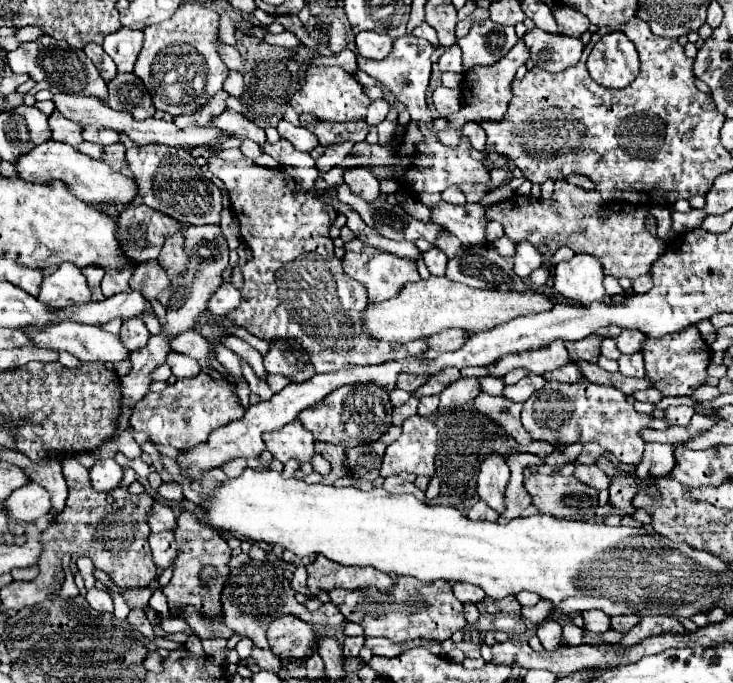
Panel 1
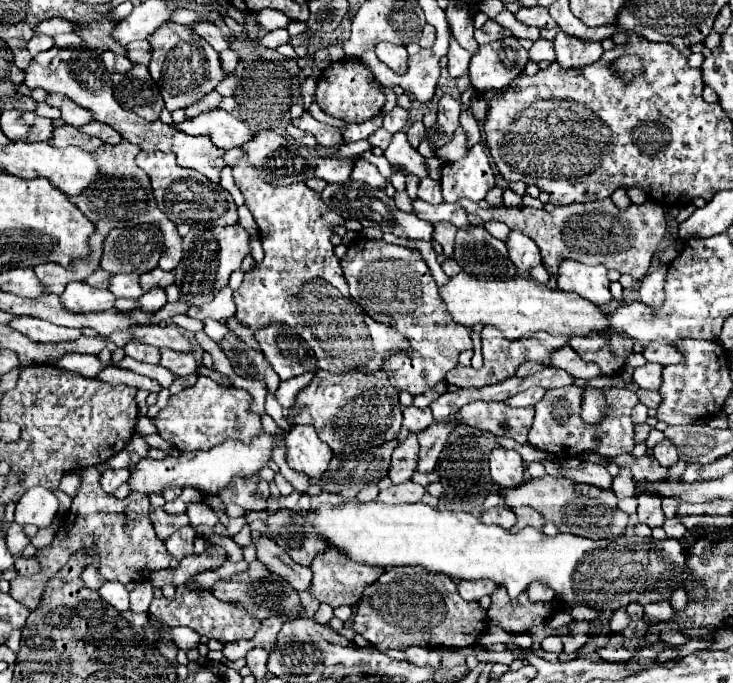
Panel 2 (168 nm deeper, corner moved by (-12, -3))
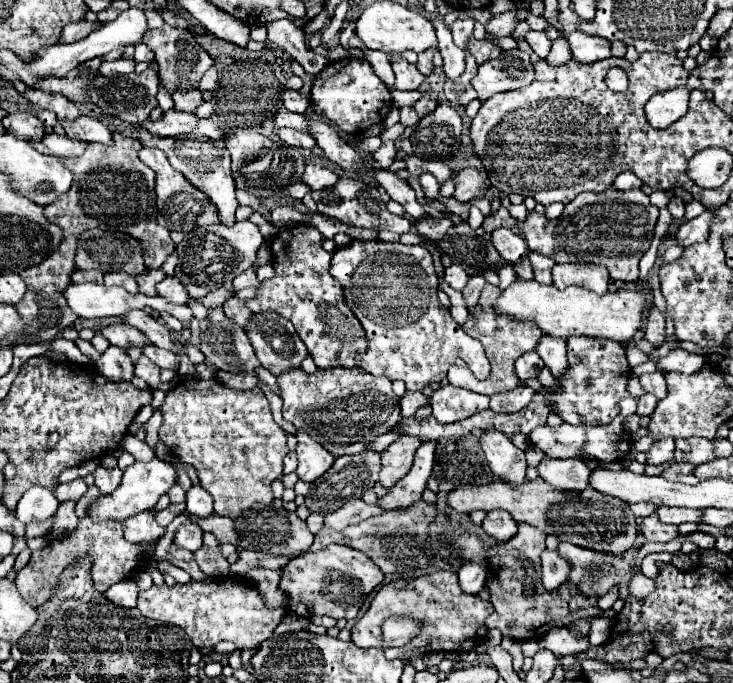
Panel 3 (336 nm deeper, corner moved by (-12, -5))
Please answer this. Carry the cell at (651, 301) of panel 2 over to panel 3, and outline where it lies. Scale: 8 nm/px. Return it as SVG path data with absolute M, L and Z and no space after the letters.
M652 306L646 316L646 330L644 330L646 340L650 340L654 346L660 346L664 342L664 326L666 326L664 314L656 306Z

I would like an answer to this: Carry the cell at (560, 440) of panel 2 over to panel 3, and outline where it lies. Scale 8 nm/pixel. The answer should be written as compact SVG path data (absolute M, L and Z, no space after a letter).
M628 396L620 400L620 414L606 426L594 426L594 428L582 428L582 426L572 426L568 422L562 422L560 426L538 426L532 430L528 436L534 446L538 446L546 456L550 458L596 458L602 462L620 462L626 458L632 446L630 434L624 430L624 420L636 412L638 400L634 396Z

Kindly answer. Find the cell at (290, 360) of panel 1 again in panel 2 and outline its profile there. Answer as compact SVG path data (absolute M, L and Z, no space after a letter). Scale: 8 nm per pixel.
M272 322L266 328L256 330L254 338L280 380L300 376L302 372L318 370L316 358L308 342L300 338L296 328L290 328L284 322Z

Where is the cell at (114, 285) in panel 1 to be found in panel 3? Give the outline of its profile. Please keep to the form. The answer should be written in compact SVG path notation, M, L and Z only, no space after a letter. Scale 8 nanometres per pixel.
M124 272L104 274L104 284L106 284L106 286L122 286L122 288L126 288L130 294L136 294L136 292L138 292L138 284L136 284L134 276L124 274Z

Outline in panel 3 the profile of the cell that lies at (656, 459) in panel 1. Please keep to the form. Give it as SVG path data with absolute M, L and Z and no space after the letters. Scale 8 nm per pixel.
M664 438L664 440L656 440L650 450L646 452L648 456L648 464L666 464L672 462L674 458L674 440L672 438Z

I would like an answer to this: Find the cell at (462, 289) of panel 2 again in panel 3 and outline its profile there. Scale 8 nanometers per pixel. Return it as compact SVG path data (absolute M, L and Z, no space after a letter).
M516 278L506 290L502 290L494 304L494 310L514 320L528 320L536 324L542 334L564 340L570 336L600 336L616 342L628 342L640 330L644 306L646 298L634 290L618 290L614 294L608 292L604 296L596 296L594 292L578 286L568 286L560 292L554 286Z

